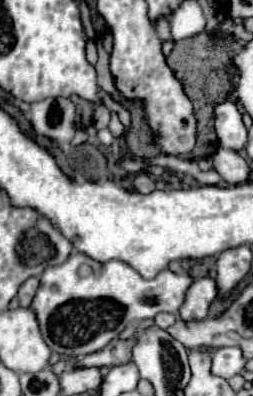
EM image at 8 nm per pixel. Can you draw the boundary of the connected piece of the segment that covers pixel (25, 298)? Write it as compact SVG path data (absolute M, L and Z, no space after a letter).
M31 277L21 285L21 289L17 293L17 299L19 299L21 307L25 307L25 309L31 307L31 301L33 301L33 297L37 293L37 287L39 287L39 279L37 277Z

